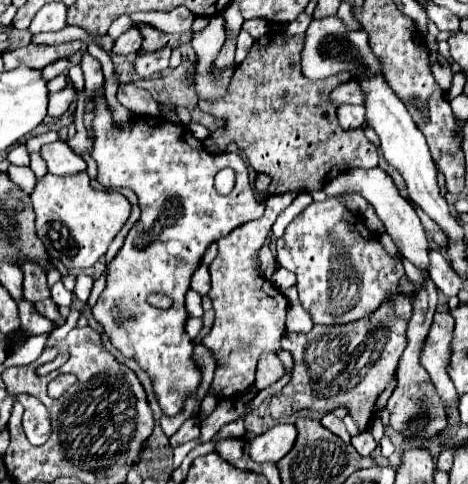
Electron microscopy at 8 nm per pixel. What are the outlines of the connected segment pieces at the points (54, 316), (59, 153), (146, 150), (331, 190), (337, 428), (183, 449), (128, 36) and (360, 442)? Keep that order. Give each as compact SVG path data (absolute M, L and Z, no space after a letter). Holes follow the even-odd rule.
M52 301L36 303L36 309L38 309L40 315L44 315L44 317L48 317L48 319L52 319L52 321L58 321L58 319L60 319L60 323L62 323L62 317L60 317L60 313L58 313L58 307L56 307Z
M54 141L40 149L42 159L46 161L46 167L54 175L68 175L76 171L86 171L86 161L78 157L66 141Z
M86 51L80 67L84 71L86 93L100 101L94 117L96 137L92 151L92 159L98 165L96 179L104 179L104 185L132 189L142 209L142 215L126 235L122 249L106 265L106 287L92 307L92 315L102 325L112 345L146 371L152 379L162 413L174 417L184 409L186 399L198 391L202 381L202 373L192 359L194 341L184 329L188 319L184 295L190 289L190 277L198 269L200 259L212 241L258 219L264 213L264 207L256 199L242 157L232 151L212 155L186 125L176 125L160 117L136 117L134 125L126 131L112 127L112 115L100 91L104 75L98 59ZM222 167L232 167L236 173L236 185L226 197L218 195L214 189L214 175ZM152 293L170 297L172 305L168 309L152 307L148 303L148 295Z
M374 167L374 169L352 169L352 171L348 171L348 173L338 175L336 179L332 179L326 185L324 193L328 197L346 195L346 193L358 193L358 195L362 195L374 207L378 219L386 227L386 233L396 243L400 255L406 257L408 261L412 261L418 269L428 269L428 249L430 249L430 243L426 239L426 231L424 231L424 227L422 227L416 211L412 209L412 205L400 195L400 191L396 189L392 177L386 171L382 171L380 167Z
M326 413L326 415L322 415L320 421L324 423L324 427L328 427L330 431L334 431L334 435L338 435L344 443L350 443L350 433L346 431L342 419L338 419L334 413Z
M196 437L196 439L192 439L192 441L188 441L188 443L180 445L180 447L176 447L174 449L174 467L178 467L182 463L182 459L188 455L188 451L194 449L198 443L200 443L200 437Z
M136 27L128 29L126 33L122 33L116 41L114 41L114 47L112 47L112 53L114 55L128 55L128 53L134 53L140 49L140 31Z
M362 431L360 435L352 437L352 445L360 455L370 455L376 447L376 441L370 437L370 431Z

